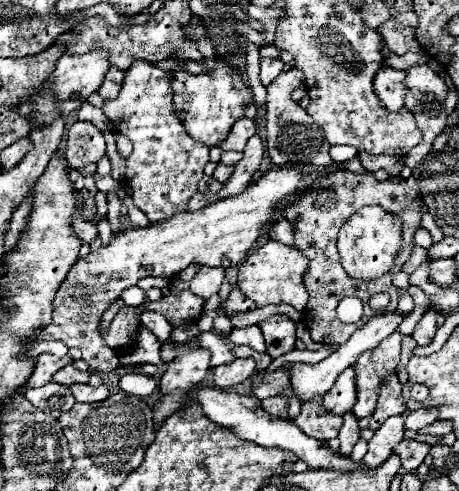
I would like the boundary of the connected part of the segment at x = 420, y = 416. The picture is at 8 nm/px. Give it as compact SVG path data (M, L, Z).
M422 408L422 410L414 410L406 418L404 428L406 430L420 430L420 428L424 428L424 426L436 422L436 420L438 420L438 410L426 410L426 408Z

